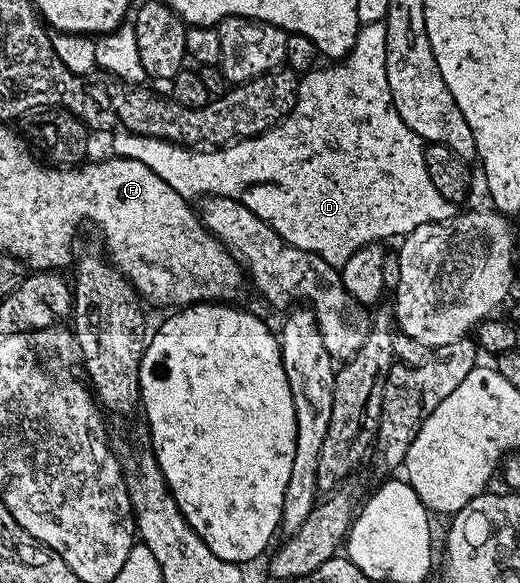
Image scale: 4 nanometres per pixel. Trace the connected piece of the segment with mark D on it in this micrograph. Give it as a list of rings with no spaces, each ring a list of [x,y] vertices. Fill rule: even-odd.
[[[382,22],[363,25],[348,55],[328,67],[332,68],[317,66],[300,76],[294,110],[287,120],[260,136],[201,150],[120,130],[112,140],[111,151],[150,166],[162,182],[186,198],[200,195],[200,198],[239,200],[290,246],[322,257],[337,270],[359,248],[384,242],[387,236],[403,238],[418,226],[449,219],[448,200],[434,190],[434,182],[426,174],[425,141],[402,122],[390,98],[390,82],[386,78],[386,26]]]

